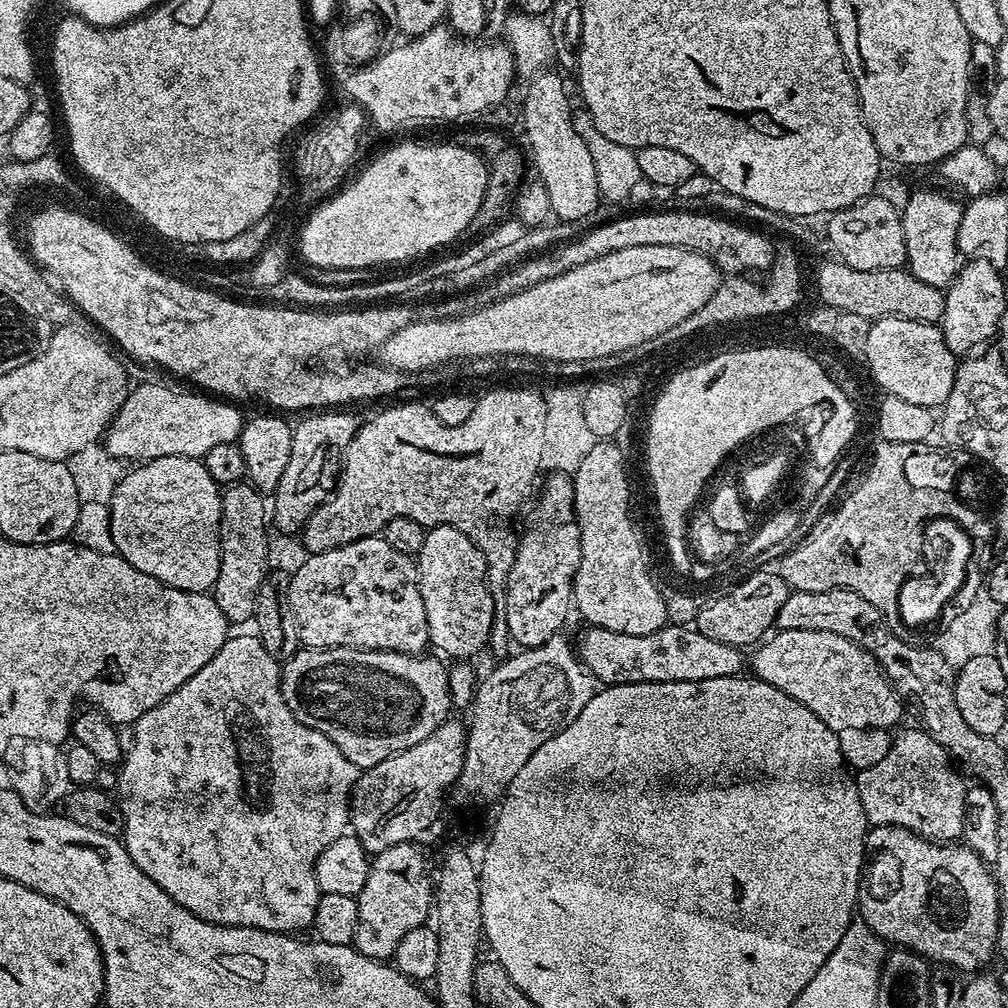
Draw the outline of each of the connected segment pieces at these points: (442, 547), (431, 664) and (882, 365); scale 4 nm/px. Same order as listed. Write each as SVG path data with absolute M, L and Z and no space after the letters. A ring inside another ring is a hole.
M439 524L426 531L418 567L431 647L436 647L437 653L445 652L440 653L445 657L456 656L452 658L468 658L464 656L483 653L494 622L494 602L488 589L488 567L478 546L474 546L462 530Z
M301 647L290 659L283 661L280 669L280 693L282 698L286 698L286 706L290 706L290 710L294 714L294 718L298 718L298 722L302 722L306 726L310 726L314 730L318 730L326 738L330 738L330 742L334 742L334 746L338 746L338 750L342 750L342 754L347 758L357 770L365 770L372 766L376 766L378 762L383 762L386 758L396 755L399 752L410 750L416 744L422 742L428 735L433 734L434 730L449 719L450 710L453 711L454 705L452 695L450 694L450 686L448 685L449 669L444 668L445 661L437 658L435 655L429 654L413 654L410 652L391 652L390 650L368 650L366 648L306 648Z
M884 316L880 320L870 323L870 338L866 340L866 354L864 360L876 379L876 384L887 395L906 398L906 402L914 402L917 406L926 406L936 410L950 398L950 390L954 386L958 357L952 353L950 346L946 346L944 333L935 324L910 322L906 318Z

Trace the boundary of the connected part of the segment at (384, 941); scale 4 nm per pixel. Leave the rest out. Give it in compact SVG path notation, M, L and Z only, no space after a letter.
M406 843L392 846L388 850L382 850L374 856L368 866L366 886L362 886L359 896L356 897L358 906L358 926L354 930L354 938L351 945L366 954L371 960L391 961L396 955L398 942L402 942L405 934L410 930L425 927L427 918L434 908L434 872L428 869L428 856L419 848L420 844Z

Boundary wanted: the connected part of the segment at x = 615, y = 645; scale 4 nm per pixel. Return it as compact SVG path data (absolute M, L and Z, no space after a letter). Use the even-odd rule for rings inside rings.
M669 623L654 634L618 634L605 628L583 629L584 637L578 640L578 655L588 671L601 685L653 684L654 682L698 682L706 678L741 675L746 664L745 653L739 648L714 642L695 627L680 627Z

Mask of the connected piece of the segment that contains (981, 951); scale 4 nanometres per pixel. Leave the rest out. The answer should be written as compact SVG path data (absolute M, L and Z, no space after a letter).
M878 824L869 827L864 838L864 866L860 873L860 895L858 897L858 916L881 941L892 946L899 946L909 952L917 952L919 956L936 966L947 966L956 969L961 974L972 974L977 971L979 964L987 962L991 956L997 955L996 939L1000 929L1000 890L996 887L996 877L990 871L989 865L974 850L970 850L963 842L937 842L925 840L923 836L912 832L909 828L899 828L889 824Z

